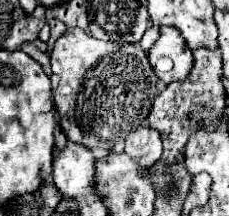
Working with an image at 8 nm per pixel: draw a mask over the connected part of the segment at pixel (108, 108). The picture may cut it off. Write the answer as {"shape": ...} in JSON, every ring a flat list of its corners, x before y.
{"shape":[[68,29,50,53,52,73,60,75,54,103,60,113,60,127,68,141,80,143,92,151,124,151,124,139,150,113,158,93,158,77,148,63,146,51,140,45,118,45,98,41,88,31]]}

